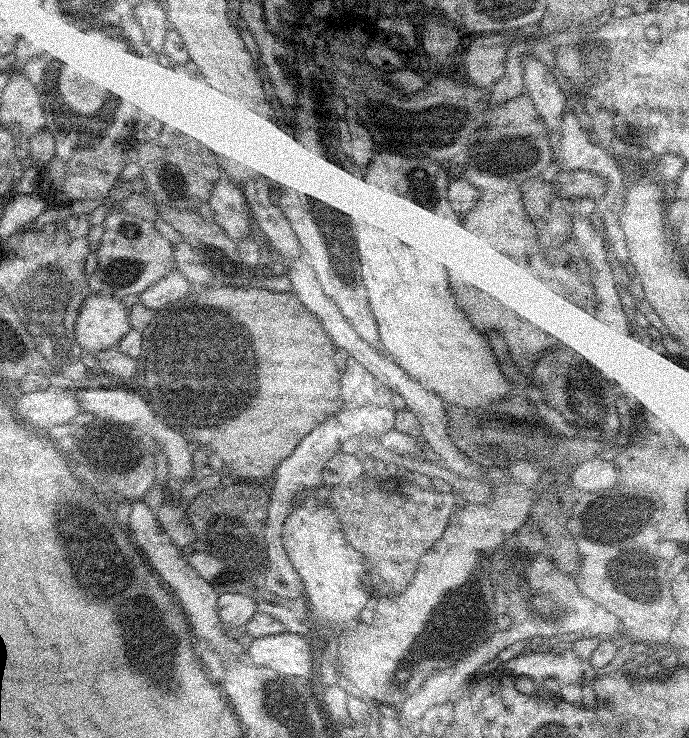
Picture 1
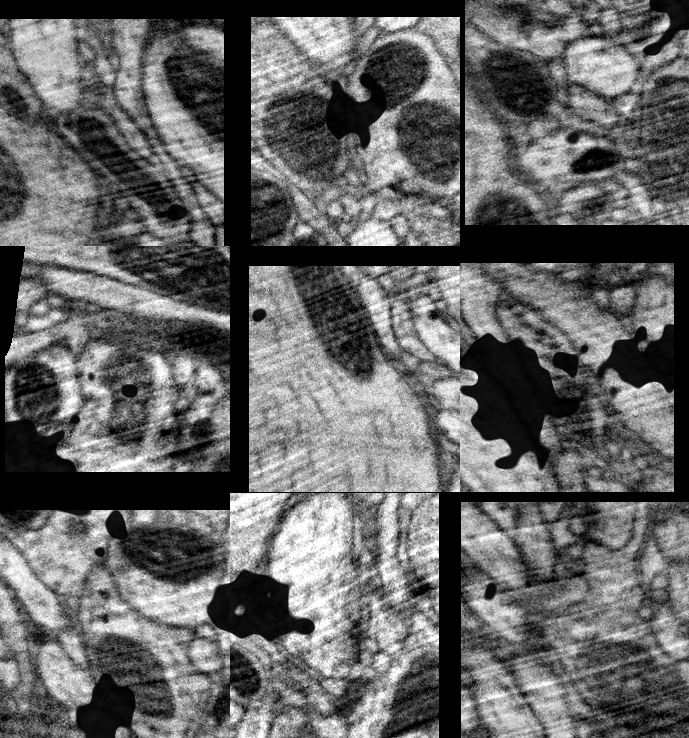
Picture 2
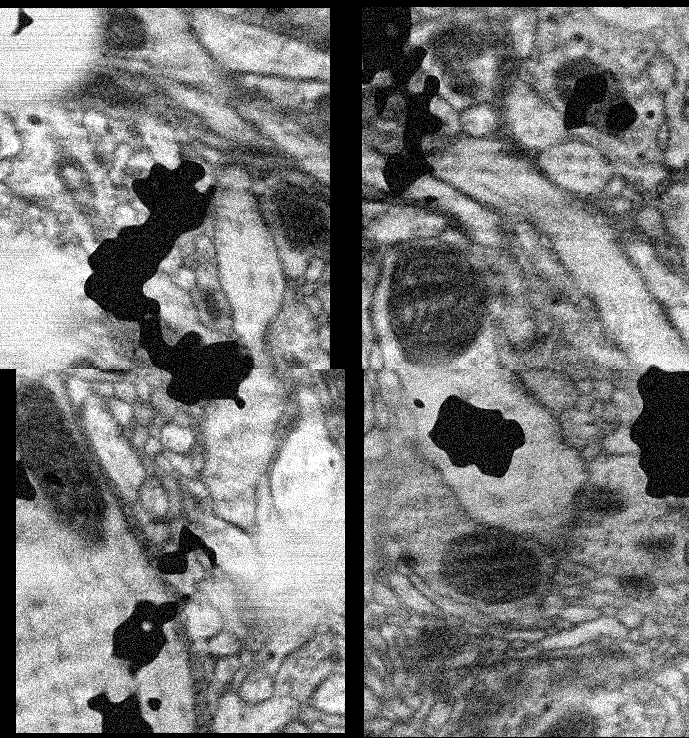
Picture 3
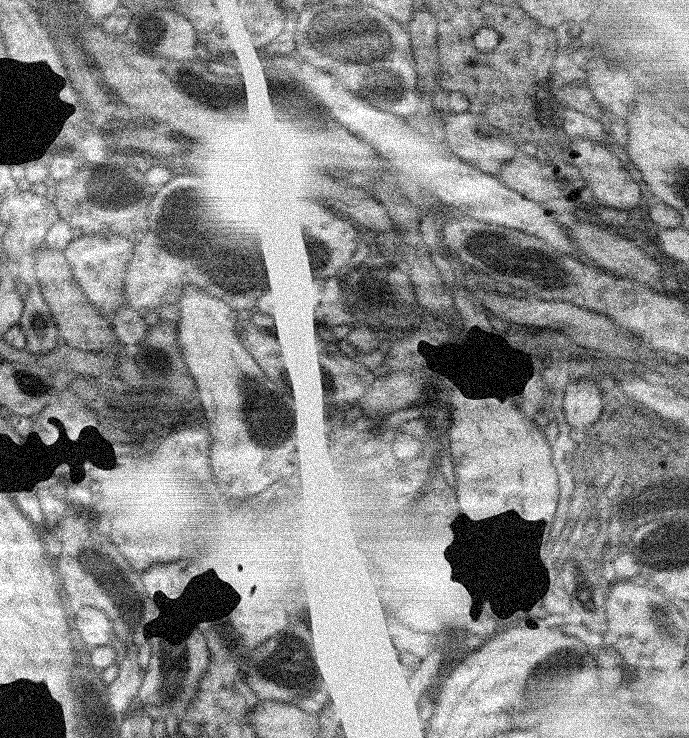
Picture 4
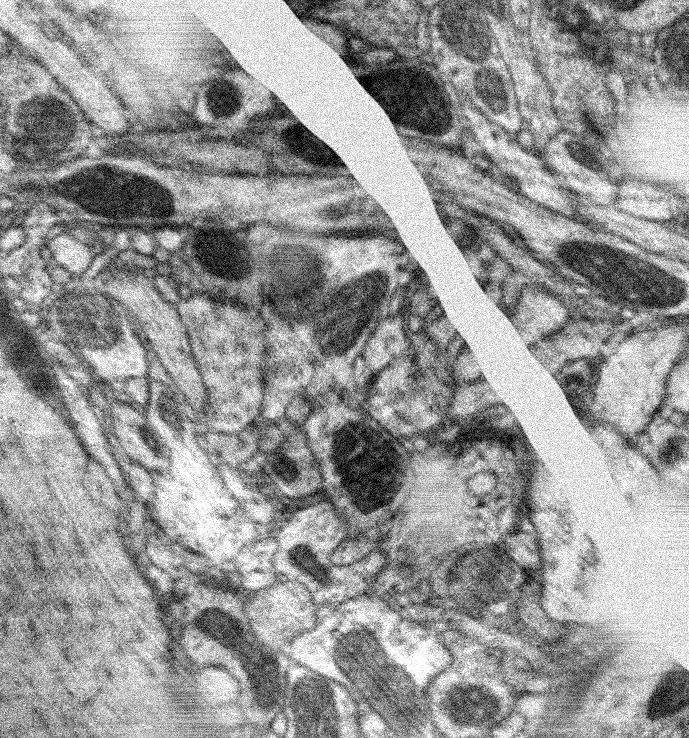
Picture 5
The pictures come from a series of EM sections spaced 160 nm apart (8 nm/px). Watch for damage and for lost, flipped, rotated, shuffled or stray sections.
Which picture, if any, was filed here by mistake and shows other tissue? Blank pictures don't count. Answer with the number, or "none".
none

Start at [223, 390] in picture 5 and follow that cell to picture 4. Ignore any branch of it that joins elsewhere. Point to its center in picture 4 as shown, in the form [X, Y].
[98, 263]

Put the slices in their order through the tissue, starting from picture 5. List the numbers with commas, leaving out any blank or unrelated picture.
5, 4, 3, 2, 1

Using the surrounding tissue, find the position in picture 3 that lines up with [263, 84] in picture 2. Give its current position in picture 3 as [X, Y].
[434, 527]

